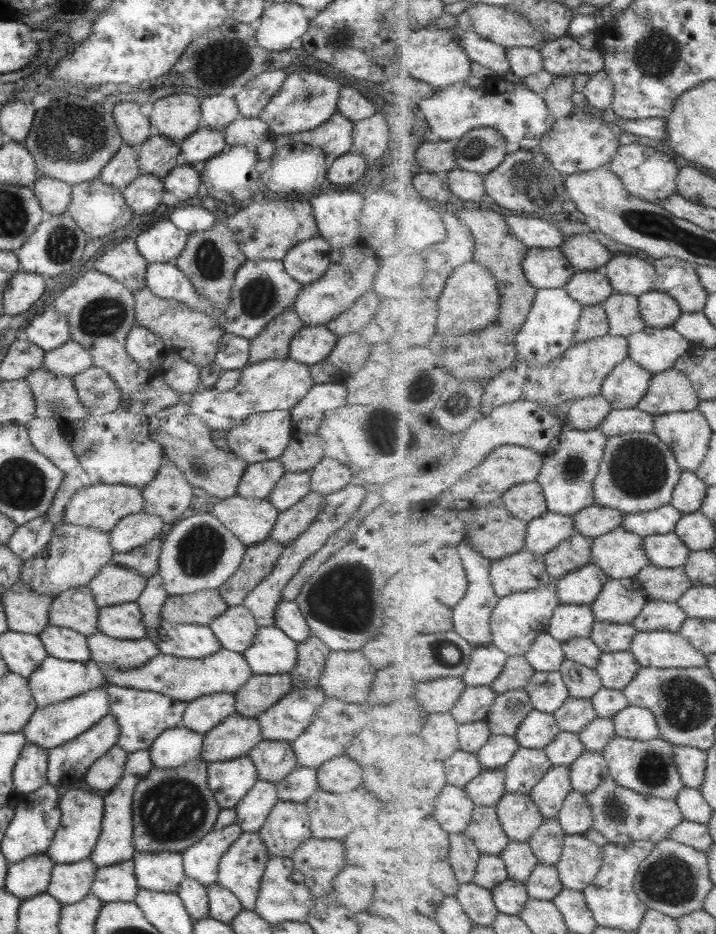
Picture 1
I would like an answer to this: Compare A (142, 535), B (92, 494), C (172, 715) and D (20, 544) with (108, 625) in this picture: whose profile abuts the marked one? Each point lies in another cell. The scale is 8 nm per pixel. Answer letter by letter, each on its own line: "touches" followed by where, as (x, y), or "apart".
A: apart
B: apart
C: apart
D: apart

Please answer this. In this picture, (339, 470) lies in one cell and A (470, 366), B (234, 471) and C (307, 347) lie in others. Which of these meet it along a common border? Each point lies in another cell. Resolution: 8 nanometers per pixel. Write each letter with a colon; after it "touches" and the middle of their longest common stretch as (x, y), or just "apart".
A: apart
B: apart
C: apart

